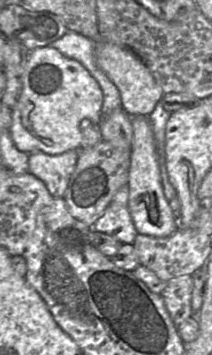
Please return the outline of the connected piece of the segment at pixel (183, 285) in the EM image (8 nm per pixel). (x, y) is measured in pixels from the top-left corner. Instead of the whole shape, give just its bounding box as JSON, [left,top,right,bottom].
[161,274,194,327]

